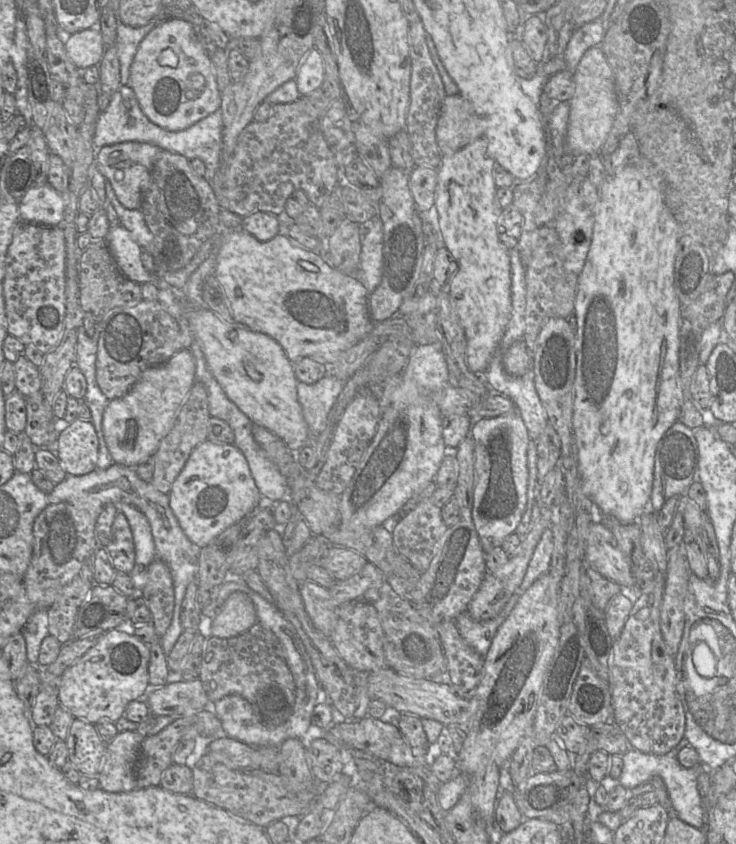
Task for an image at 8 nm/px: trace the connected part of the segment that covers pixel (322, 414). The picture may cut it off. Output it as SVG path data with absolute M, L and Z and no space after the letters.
M328 373L312 384L297 381L298 401L312 438L324 430L328 414L344 383Z

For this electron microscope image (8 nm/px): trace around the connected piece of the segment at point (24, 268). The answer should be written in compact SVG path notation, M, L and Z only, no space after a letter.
M20 220L6 254L3 296L7 331L24 345L35 346L43 355L60 342L66 314L66 244L64 232L57 226L39 226Z

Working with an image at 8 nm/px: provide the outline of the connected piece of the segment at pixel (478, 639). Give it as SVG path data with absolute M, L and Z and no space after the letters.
M513 594L502 611L492 619L475 621L468 612L463 612L453 620L460 636L482 657L487 654L498 628L514 608L519 596Z

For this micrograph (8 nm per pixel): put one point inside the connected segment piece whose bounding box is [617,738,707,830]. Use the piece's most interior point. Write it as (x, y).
(638, 767)

